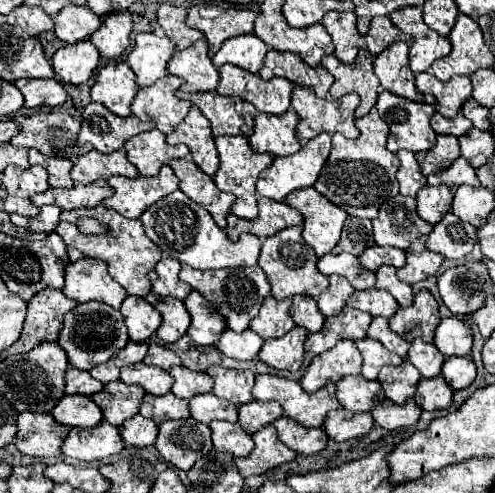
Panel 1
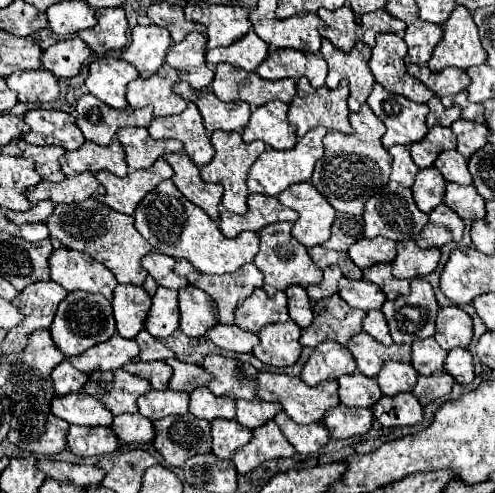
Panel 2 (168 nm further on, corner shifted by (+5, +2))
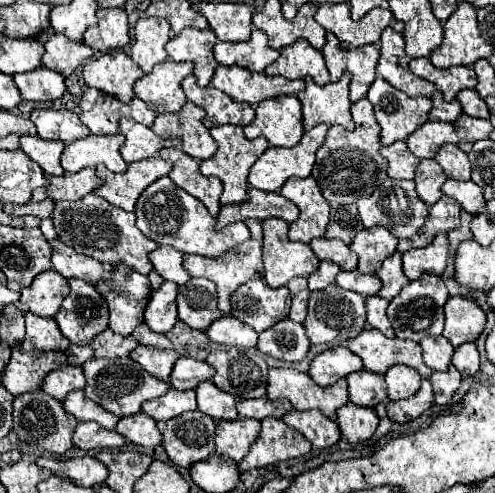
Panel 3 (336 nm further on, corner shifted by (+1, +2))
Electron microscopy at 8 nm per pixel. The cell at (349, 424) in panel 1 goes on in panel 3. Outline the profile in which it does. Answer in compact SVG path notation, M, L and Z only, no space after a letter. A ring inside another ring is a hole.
M349 402L337 410L337 426L341 430L341 436L351 444L369 440L377 430L377 424L379 418L373 408L363 408Z

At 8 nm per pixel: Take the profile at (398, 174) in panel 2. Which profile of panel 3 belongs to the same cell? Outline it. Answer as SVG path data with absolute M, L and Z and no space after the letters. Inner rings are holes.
M393 142L389 146L383 146L381 154L389 162L389 168L387 168L389 178L393 180L413 180L415 178L415 168L419 166L419 160L409 152L405 142Z

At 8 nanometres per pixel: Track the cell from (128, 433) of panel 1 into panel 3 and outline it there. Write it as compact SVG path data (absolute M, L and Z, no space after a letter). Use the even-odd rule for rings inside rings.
M145 412L133 414L133 416L123 416L115 430L123 434L129 442L139 444L139 446L157 446L161 444L161 432L157 428L157 422L147 416Z

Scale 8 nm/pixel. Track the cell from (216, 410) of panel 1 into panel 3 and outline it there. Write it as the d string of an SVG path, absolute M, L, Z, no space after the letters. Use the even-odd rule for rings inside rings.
M201 382L197 386L197 406L203 414L211 416L215 422L217 420L235 420L237 410L235 410L235 398L223 390L217 390L213 382Z

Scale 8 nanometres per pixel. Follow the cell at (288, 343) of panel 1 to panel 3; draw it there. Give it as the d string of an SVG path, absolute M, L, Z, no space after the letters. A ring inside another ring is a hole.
M289 318L277 322L275 326L271 326L269 330L259 332L259 342L257 342L257 350L283 360L283 362L299 362L305 358L307 350L309 350L309 340L305 336L305 328L303 324L297 324Z

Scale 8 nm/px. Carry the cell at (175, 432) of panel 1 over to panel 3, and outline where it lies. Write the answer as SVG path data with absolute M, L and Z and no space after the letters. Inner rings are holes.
M199 410L185 412L185 414L175 416L171 420L159 422L159 432L163 434L163 448L169 456L169 460L177 466L189 468L197 460L203 460L215 452L215 420L201 414Z

